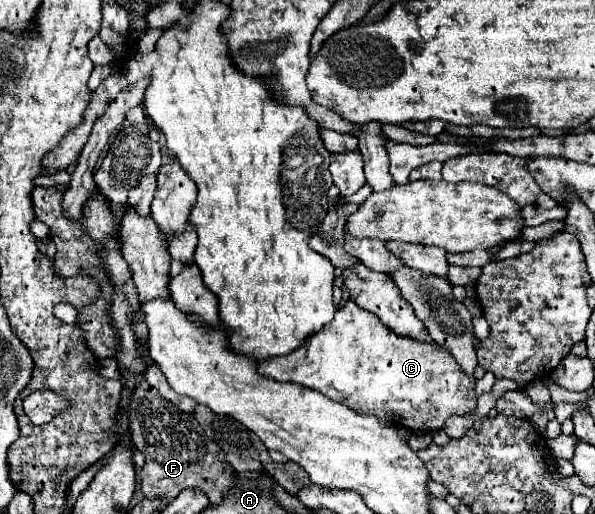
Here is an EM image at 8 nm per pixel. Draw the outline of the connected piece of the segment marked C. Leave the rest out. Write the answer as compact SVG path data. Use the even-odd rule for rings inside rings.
M346 300L344 308L336 310L334 320L320 334L310 336L292 354L258 362L258 374L278 382L294 382L318 390L324 396L346 404L358 414L370 414L386 422L396 422L396 426L408 428L412 432L440 430L450 416L472 412L478 398L474 392L476 378L464 374L444 346L436 342L412 340L408 336L396 336L396 332L388 330L374 314L358 308L352 300Z

